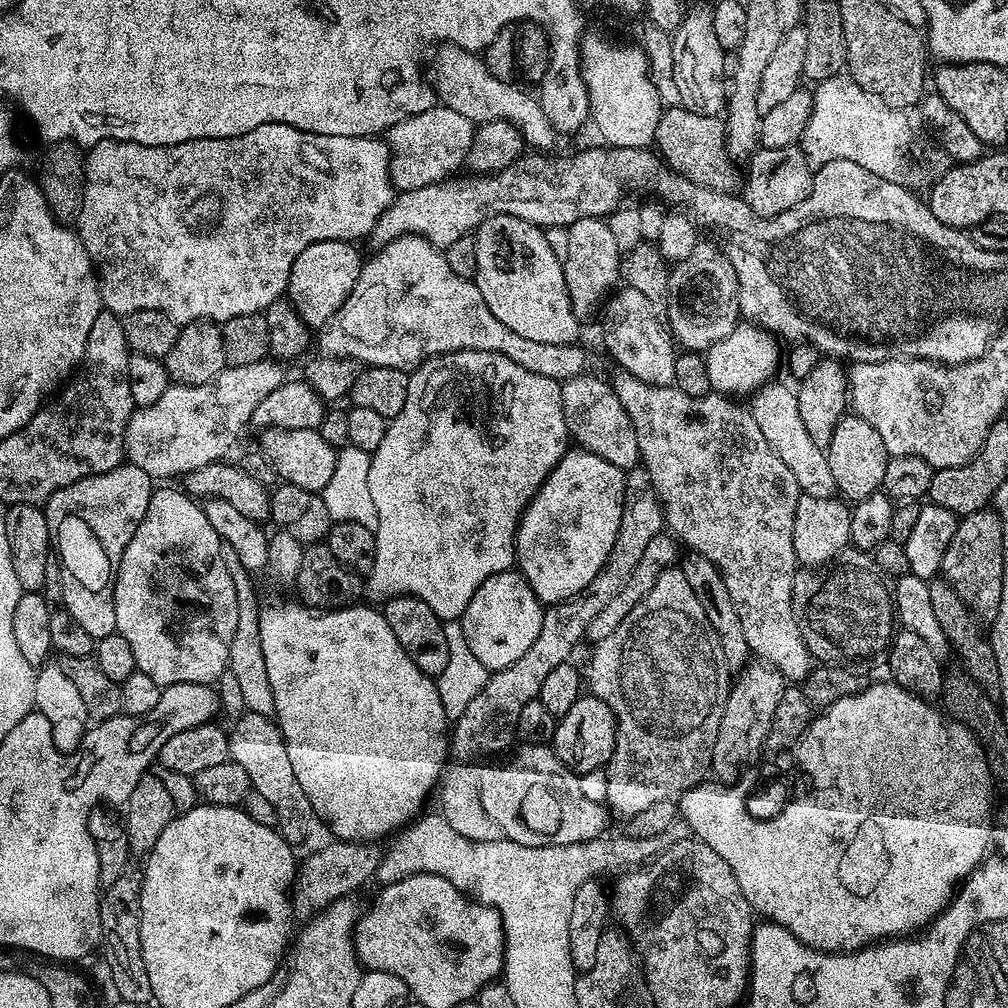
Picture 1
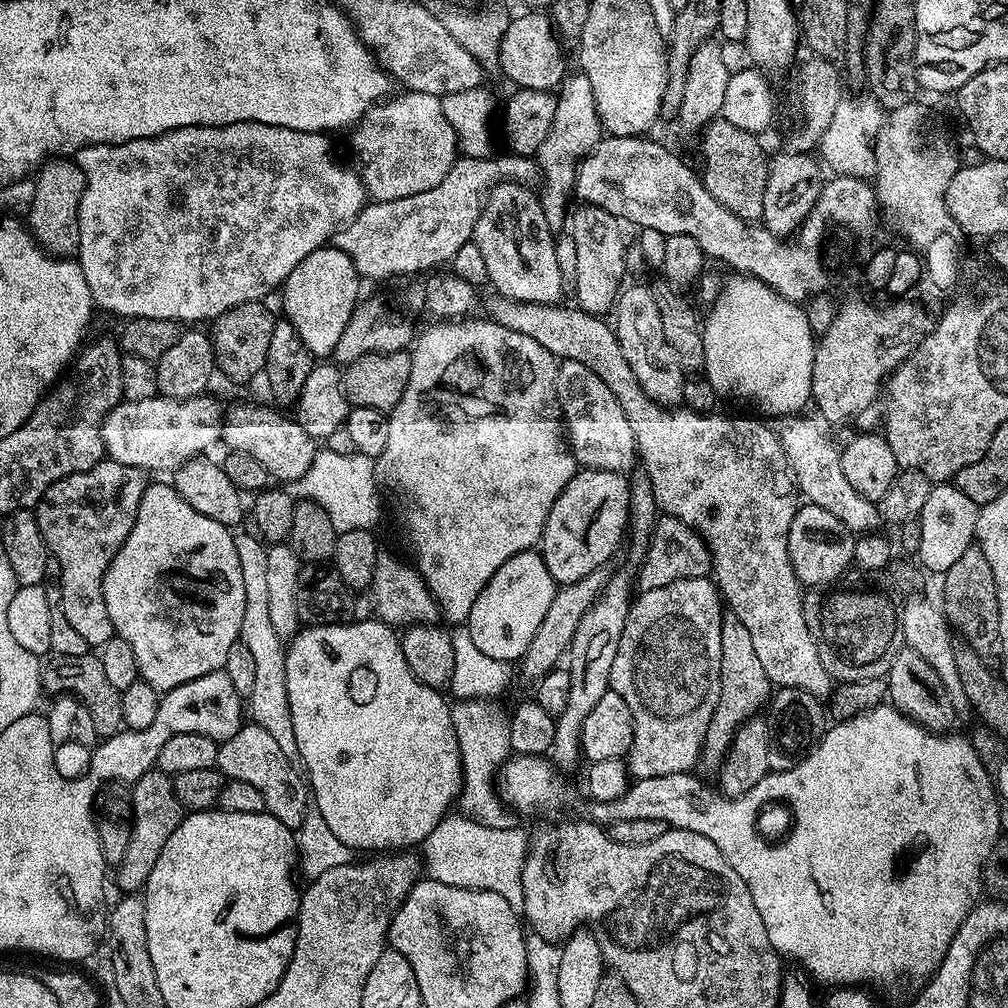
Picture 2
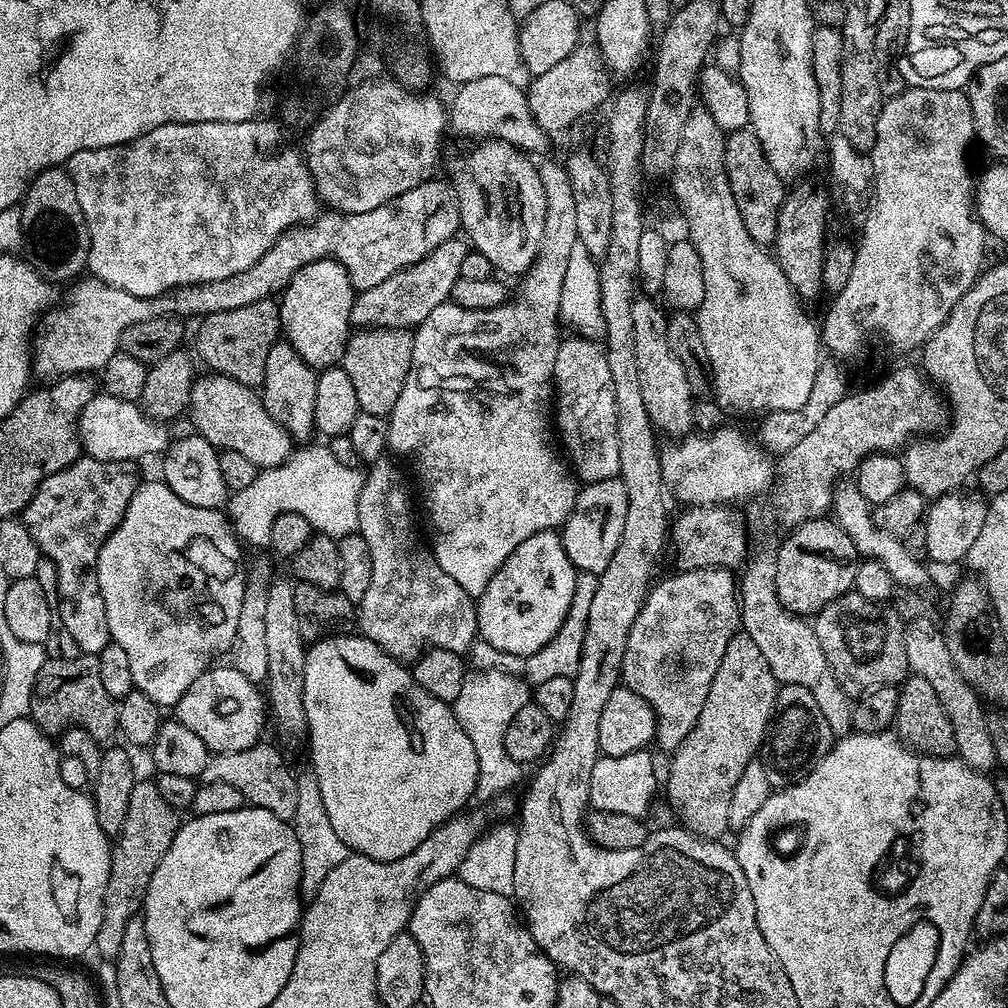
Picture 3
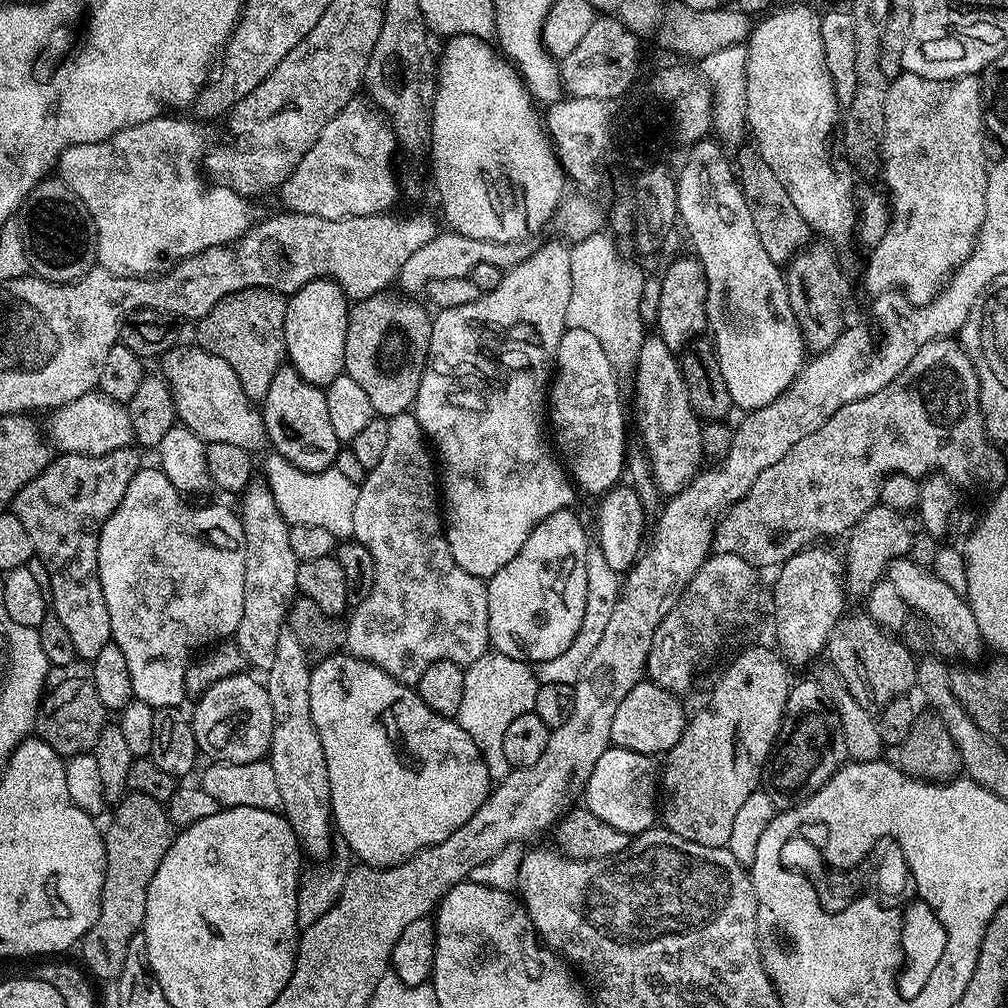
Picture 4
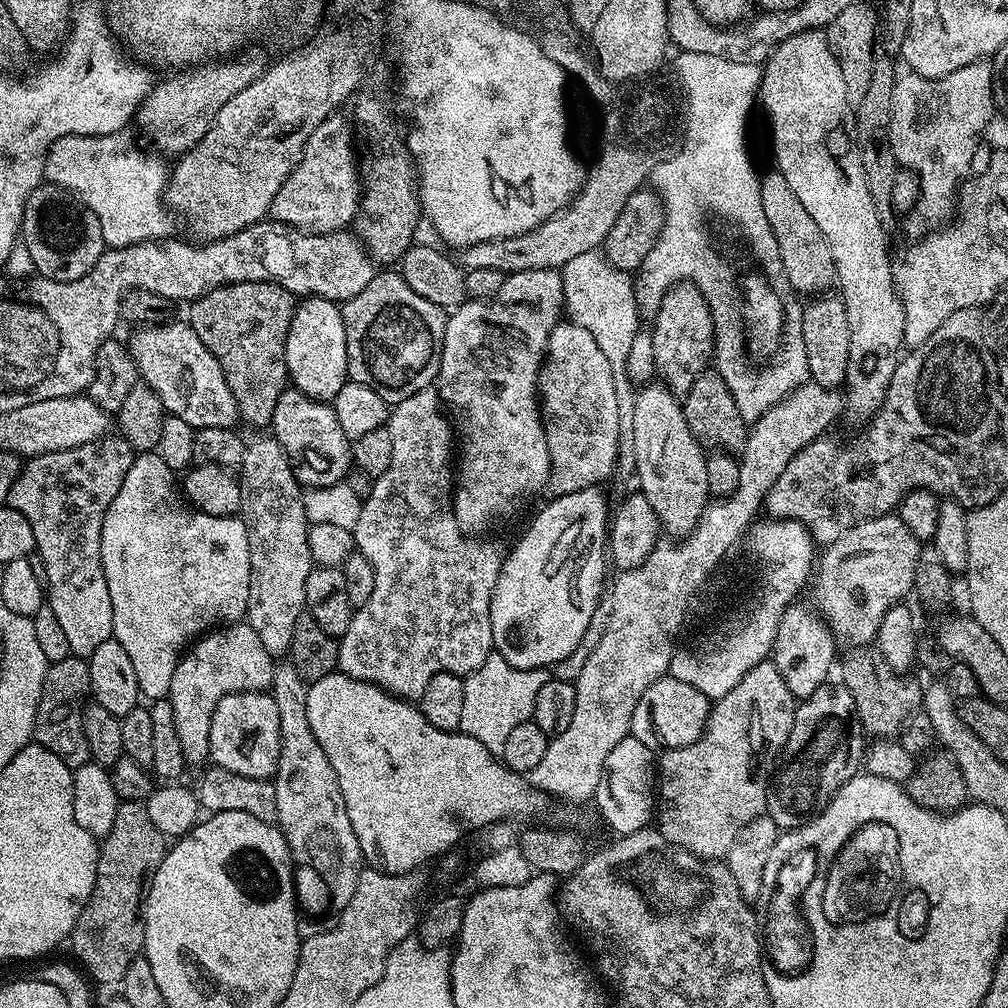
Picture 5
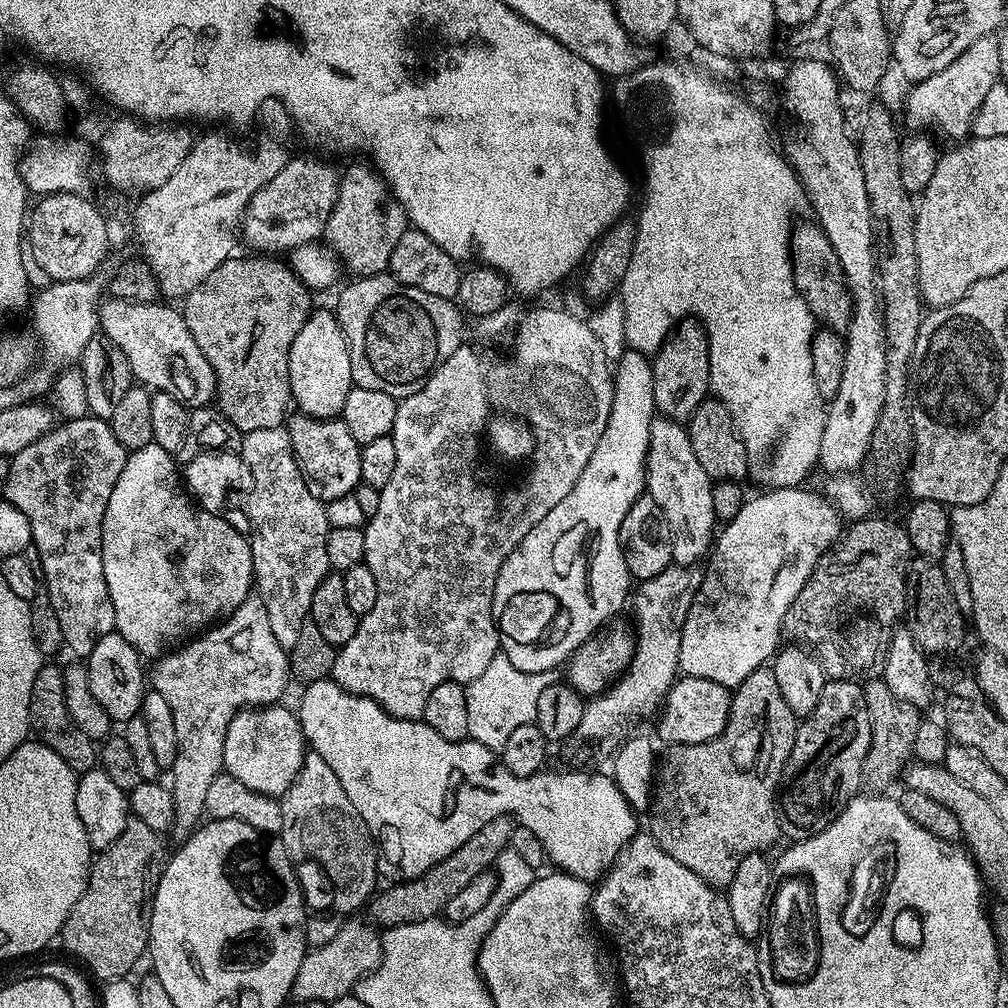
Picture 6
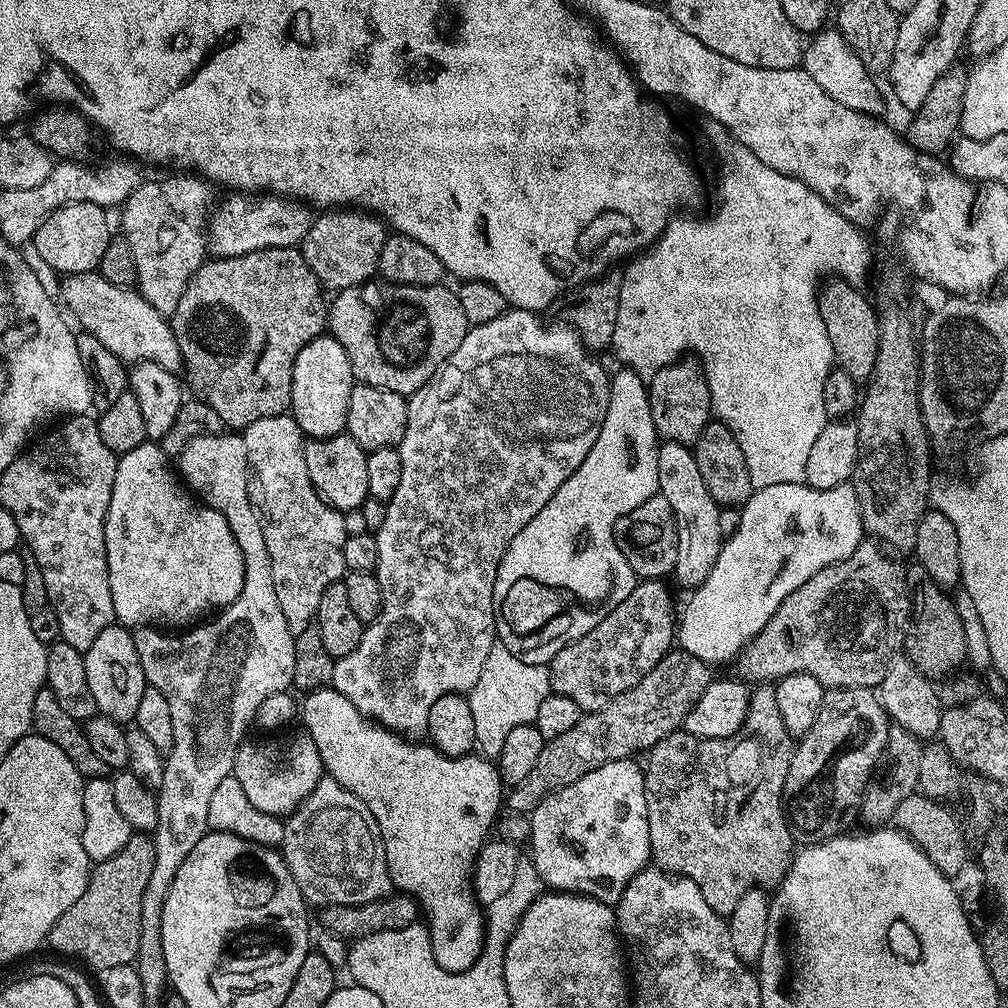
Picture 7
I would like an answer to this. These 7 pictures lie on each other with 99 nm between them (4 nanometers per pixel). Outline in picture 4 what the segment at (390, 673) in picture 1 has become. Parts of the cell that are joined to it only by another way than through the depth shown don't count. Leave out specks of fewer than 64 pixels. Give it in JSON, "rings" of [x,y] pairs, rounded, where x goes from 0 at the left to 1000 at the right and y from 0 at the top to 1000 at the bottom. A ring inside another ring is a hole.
{"rings":[[[348,649],[325,651],[311,662],[308,673],[308,708],[312,712],[315,732],[319,732],[319,748],[323,748],[323,768],[327,772],[327,796],[332,824],[354,854],[368,857],[370,861],[389,861],[392,857],[398,857],[415,848],[419,842],[446,831],[446,827],[450,827],[454,819],[462,819],[462,815],[470,812],[470,808],[480,799],[490,781],[488,769],[482,764],[482,756],[474,740],[470,740],[470,732],[466,732],[466,728],[462,728],[462,724],[458,724],[458,720],[453,718],[451,713],[427,704],[427,700],[419,696],[412,682],[387,673],[383,665]]]}

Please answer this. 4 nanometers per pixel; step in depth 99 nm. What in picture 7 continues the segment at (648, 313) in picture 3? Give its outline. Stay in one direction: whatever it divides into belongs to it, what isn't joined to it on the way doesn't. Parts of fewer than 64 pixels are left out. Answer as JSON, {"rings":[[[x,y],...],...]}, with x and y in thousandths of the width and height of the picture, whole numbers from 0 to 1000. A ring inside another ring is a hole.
{"rings":[[[668,437],[656,439],[653,446],[653,478],[654,491],[659,492],[661,498],[665,498],[671,511],[673,558],[669,575],[680,585],[691,583],[700,573],[700,569],[704,569],[704,562],[708,562],[718,536],[712,526],[715,501],[710,500],[704,486],[700,486],[700,478],[696,478],[696,466],[692,466],[690,449],[684,441]]]}

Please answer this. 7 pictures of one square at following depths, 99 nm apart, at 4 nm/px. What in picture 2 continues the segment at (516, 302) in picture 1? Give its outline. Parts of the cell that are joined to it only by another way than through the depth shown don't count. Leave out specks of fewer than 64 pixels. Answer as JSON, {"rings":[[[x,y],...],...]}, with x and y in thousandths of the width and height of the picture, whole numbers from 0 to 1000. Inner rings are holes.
{"rings":[[[501,181],[488,186],[488,190],[480,200],[480,207],[472,221],[470,240],[474,248],[478,248],[478,257],[482,259],[484,282],[495,293],[507,298],[517,298],[523,302],[551,303],[556,289],[562,285],[562,279],[554,266],[554,256],[551,255],[552,239],[549,227],[544,225],[542,212],[536,203],[535,193],[527,186],[519,183]]]}

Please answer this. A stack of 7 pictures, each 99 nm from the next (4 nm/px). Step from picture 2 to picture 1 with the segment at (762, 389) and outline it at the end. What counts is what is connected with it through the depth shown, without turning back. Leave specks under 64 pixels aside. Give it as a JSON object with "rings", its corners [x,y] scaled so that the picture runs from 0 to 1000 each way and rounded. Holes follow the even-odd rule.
{"rings":[[[735,320],[716,339],[700,346],[698,353],[700,367],[703,368],[703,383],[710,391],[723,395],[738,395],[767,376],[770,364],[775,364],[776,349],[771,334],[745,320]],[[771,341],[771,342],[770,342]],[[739,392],[739,393],[738,393]],[[738,393],[738,394],[734,394]]]}

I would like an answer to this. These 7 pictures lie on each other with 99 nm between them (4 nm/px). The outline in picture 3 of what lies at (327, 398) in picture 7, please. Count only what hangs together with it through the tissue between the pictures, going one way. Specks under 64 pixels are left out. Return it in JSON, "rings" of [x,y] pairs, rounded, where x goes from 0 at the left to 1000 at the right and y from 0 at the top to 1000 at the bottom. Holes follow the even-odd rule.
{"rings":[[[330,258],[308,260],[288,276],[276,298],[280,333],[309,365],[332,365],[340,358],[354,293],[341,265]]]}

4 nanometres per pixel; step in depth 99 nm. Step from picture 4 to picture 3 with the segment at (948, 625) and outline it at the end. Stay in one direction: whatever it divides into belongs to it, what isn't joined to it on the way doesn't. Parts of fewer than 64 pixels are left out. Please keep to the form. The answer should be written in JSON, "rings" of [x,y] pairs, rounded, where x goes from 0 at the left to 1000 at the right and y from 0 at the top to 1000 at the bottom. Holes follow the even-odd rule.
{"rings":[[[841,478],[828,485],[825,493],[824,511],[827,513],[829,520],[843,530],[843,538],[853,547],[854,553],[870,552],[873,560],[877,563],[877,567],[893,583],[916,584],[922,578],[918,557],[903,550],[899,546],[896,535],[887,530],[879,530],[877,526],[869,522],[869,513],[867,511],[866,501],[861,499],[859,494],[848,484],[846,479]]]}

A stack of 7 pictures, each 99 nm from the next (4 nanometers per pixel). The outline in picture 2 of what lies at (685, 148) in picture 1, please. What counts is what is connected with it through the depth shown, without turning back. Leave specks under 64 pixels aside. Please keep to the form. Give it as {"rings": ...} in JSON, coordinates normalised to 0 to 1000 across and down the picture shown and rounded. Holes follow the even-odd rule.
{"rings":[[[711,117],[696,129],[694,139],[694,159],[698,162],[696,178],[700,188],[732,216],[743,220],[756,215],[756,192],[760,188],[763,156],[758,155],[758,147],[753,143],[751,132],[732,129],[720,118]]]}

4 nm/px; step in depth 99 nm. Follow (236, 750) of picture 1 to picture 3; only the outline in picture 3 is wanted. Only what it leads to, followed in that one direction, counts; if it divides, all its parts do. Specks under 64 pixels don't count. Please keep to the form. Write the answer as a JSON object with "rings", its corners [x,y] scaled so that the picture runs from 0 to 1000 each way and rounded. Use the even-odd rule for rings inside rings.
{"rings":[[[259,736],[244,744],[220,746],[207,753],[201,773],[205,776],[224,776],[242,789],[249,801],[268,804],[276,812],[290,815],[296,803],[296,780],[291,763],[286,763],[282,750],[270,738]]]}

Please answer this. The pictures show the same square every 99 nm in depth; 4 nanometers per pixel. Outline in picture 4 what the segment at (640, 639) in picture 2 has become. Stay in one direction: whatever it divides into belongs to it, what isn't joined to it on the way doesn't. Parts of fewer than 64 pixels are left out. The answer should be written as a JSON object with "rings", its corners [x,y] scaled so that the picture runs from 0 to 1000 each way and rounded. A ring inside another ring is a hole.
{"rings":[[[710,548],[703,551],[688,573],[679,582],[664,602],[661,613],[649,625],[643,650],[641,671],[648,679],[663,687],[679,688],[687,679],[694,658],[706,651],[718,639],[718,634],[737,615],[746,611],[754,591],[755,568],[732,550]]]}

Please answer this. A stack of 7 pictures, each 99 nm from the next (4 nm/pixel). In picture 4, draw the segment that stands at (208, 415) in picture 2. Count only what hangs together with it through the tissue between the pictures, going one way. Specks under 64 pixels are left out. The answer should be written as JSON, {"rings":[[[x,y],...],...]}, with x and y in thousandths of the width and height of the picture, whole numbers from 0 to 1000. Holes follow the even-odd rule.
{"rings":[[[98,387],[81,391],[81,395],[55,406],[49,413],[52,414],[48,417],[46,433],[53,445],[61,449],[72,448],[96,452],[109,450],[109,446],[125,444],[132,439],[126,404],[120,398],[111,397]]]}

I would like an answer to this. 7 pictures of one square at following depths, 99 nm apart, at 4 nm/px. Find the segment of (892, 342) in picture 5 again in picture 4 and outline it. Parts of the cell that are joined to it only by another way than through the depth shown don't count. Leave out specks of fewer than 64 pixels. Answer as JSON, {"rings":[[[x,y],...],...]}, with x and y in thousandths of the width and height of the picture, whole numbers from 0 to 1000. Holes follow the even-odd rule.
{"rings":[[[782,4],[779,8],[772,8],[763,11],[747,27],[740,41],[740,127],[744,135],[746,131],[750,138],[749,150],[756,161],[768,169],[772,181],[780,185],[780,192],[784,192],[792,212],[796,212],[803,227],[809,233],[811,230],[813,233],[811,235],[816,236],[822,243],[830,244],[841,237],[845,238],[850,229],[851,195],[845,191],[849,187],[850,176],[831,138],[835,108],[823,77],[823,69],[819,69],[813,16],[802,4]]]}

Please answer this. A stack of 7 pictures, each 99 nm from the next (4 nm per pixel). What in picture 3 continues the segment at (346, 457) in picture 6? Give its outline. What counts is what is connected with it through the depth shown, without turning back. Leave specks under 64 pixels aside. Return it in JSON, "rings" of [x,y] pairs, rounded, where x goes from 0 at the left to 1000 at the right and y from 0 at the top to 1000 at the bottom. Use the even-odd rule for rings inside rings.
{"rings":[[[278,335],[272,343],[268,345],[268,352],[264,355],[264,371],[260,382],[260,396],[268,415],[276,419],[290,432],[291,438],[306,438],[313,429],[313,419],[312,417],[312,399],[315,395],[315,379],[313,374],[314,366],[309,365],[288,343],[286,338]]]}

